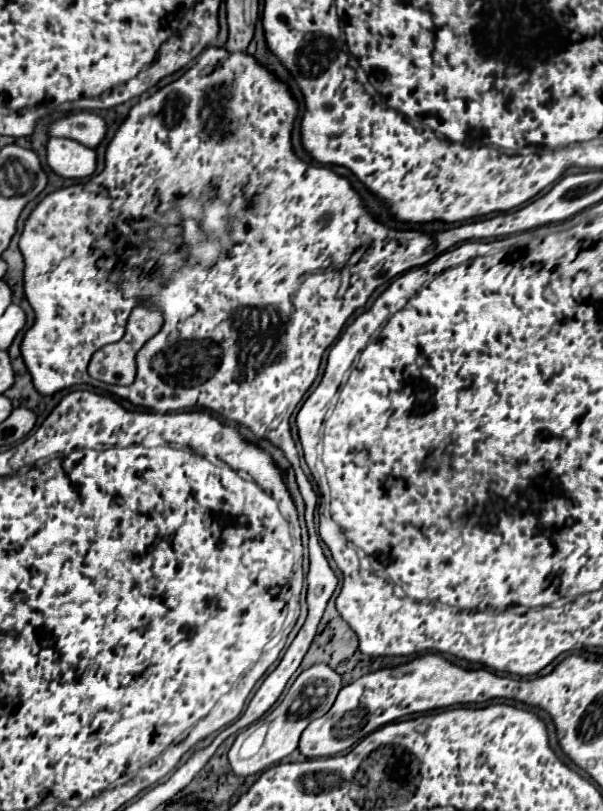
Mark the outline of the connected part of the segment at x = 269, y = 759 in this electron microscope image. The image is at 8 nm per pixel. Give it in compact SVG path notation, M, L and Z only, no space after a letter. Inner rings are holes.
M314 664L312 668L304 670L304 672L294 680L294 684L290 686L290 690L286 692L284 700L282 700L268 716L264 716L258 724L256 722L252 723L238 734L238 738L234 740L234 744L232 744L230 752L228 752L228 760L230 760L232 770L234 770L238 776L252 776L252 774L258 774L258 772L266 770L266 768L272 766L272 764L278 764L278 762L284 760L286 756L290 756L290 754L298 748L300 734L306 730L306 726L308 726L314 718L324 716L324 714L332 708L332 704L334 704L334 700L336 700L336 696L338 696L338 692L340 692L340 688L342 688L340 676L338 676L330 666L326 666L326 664ZM260 724L266 724L266 726L268 726L268 732L266 732L266 738L264 738L262 748L260 748L252 758L240 760L240 758L238 758L238 752L240 752L242 742L244 742L250 734L256 730L256 726L260 726Z

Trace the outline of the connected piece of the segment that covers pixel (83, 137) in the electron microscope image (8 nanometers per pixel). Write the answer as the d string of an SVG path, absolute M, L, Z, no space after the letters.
M76 112L54 120L48 126L48 136L64 136L88 148L96 148L104 138L106 122L92 112Z

